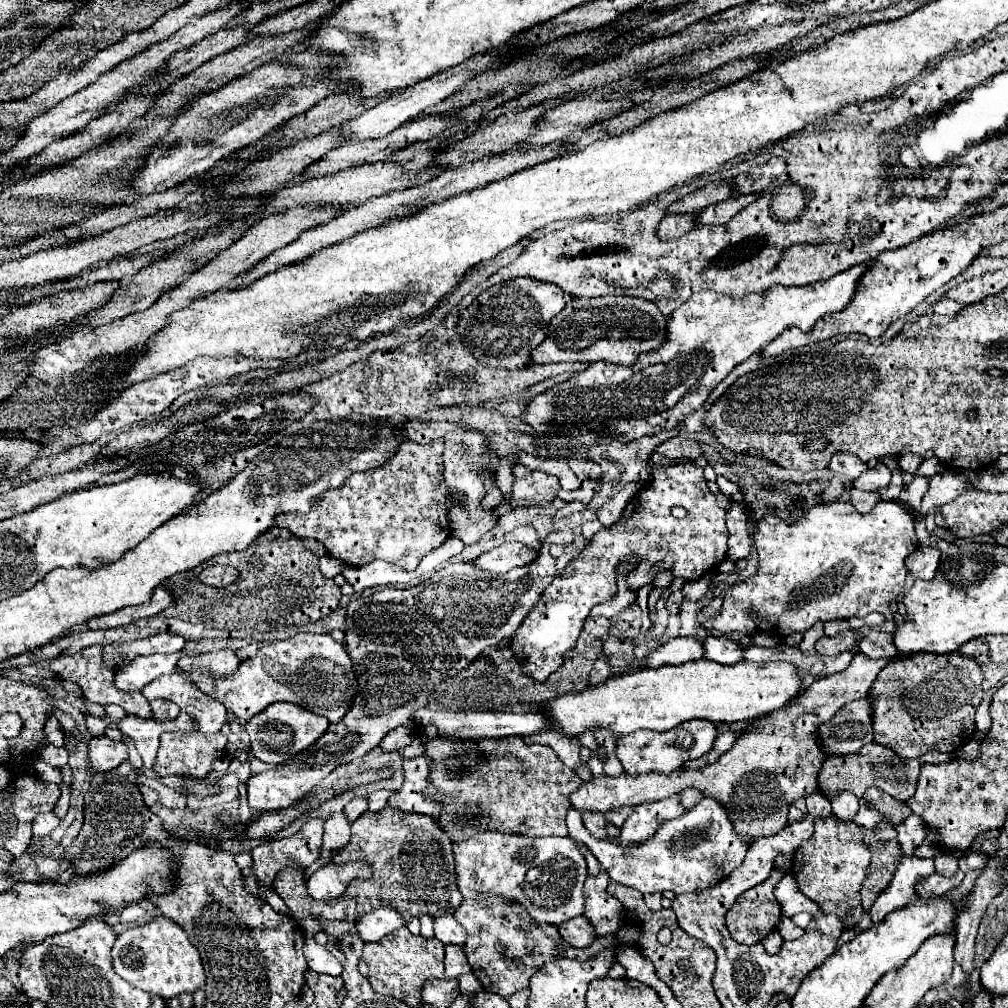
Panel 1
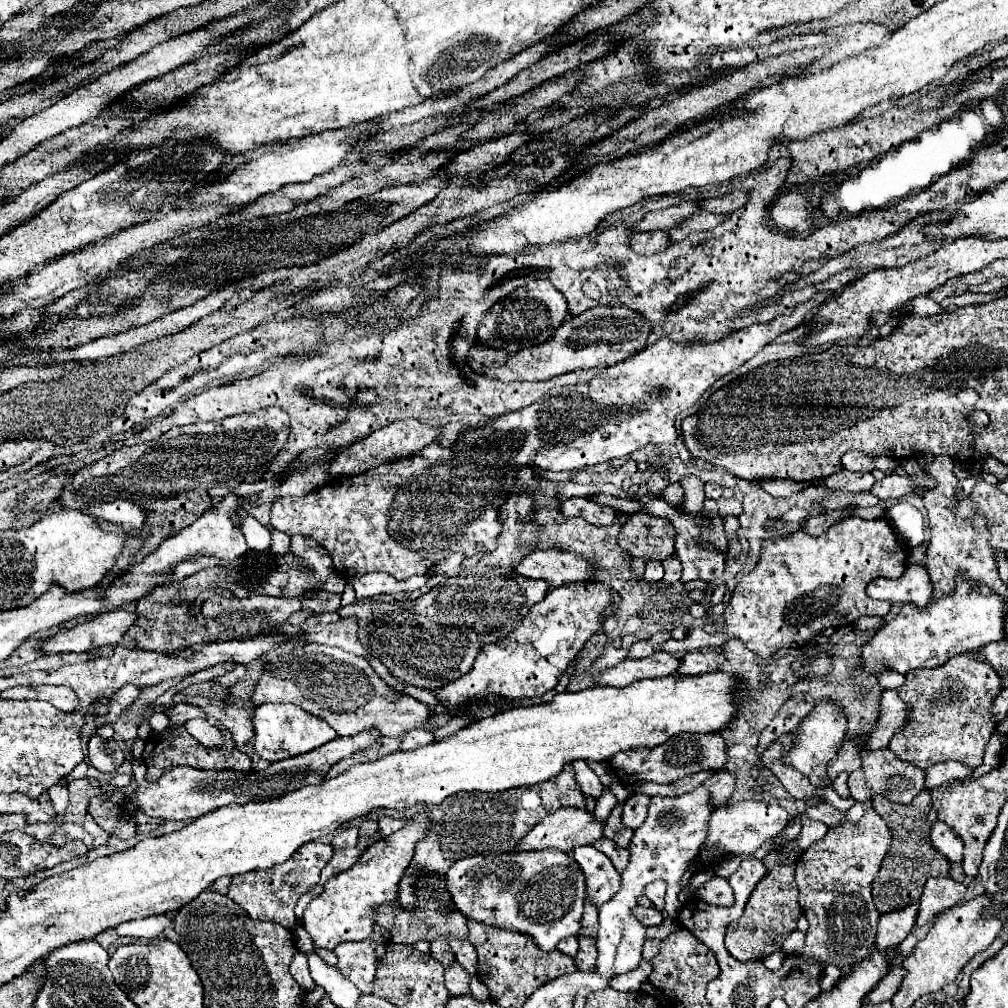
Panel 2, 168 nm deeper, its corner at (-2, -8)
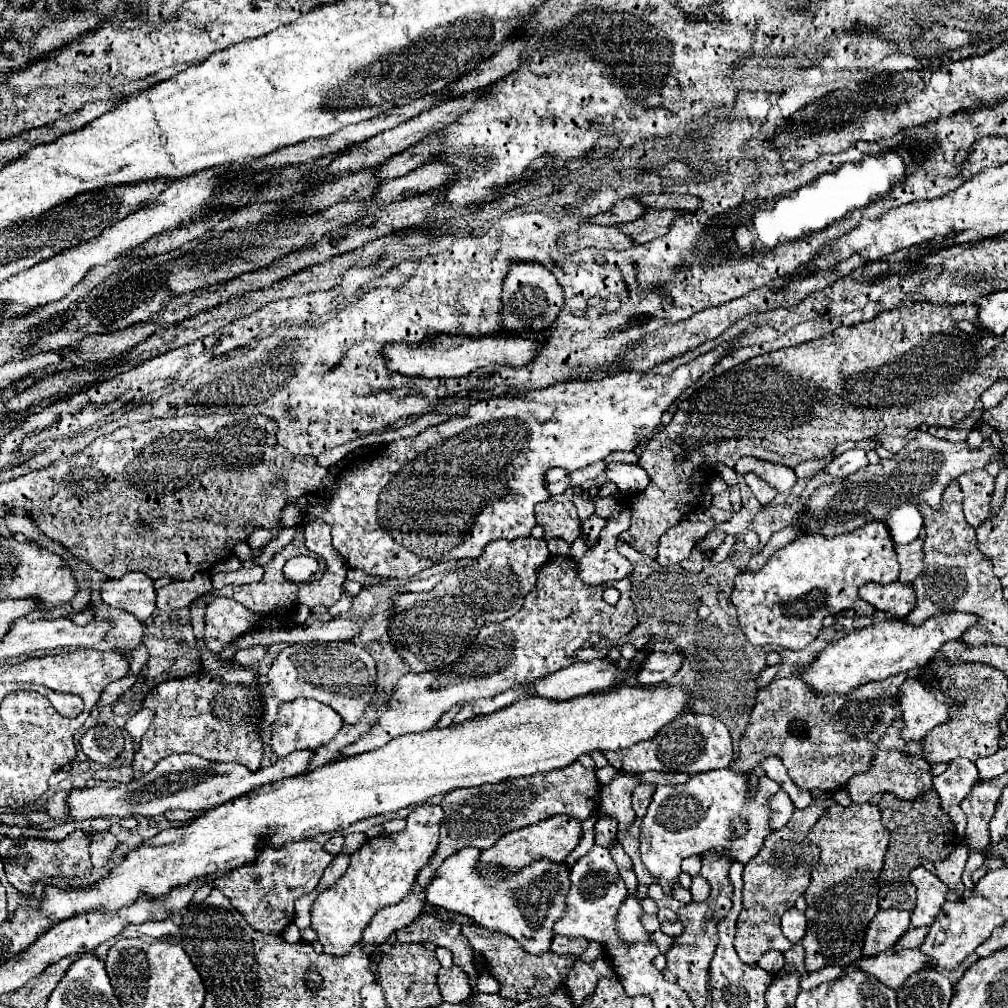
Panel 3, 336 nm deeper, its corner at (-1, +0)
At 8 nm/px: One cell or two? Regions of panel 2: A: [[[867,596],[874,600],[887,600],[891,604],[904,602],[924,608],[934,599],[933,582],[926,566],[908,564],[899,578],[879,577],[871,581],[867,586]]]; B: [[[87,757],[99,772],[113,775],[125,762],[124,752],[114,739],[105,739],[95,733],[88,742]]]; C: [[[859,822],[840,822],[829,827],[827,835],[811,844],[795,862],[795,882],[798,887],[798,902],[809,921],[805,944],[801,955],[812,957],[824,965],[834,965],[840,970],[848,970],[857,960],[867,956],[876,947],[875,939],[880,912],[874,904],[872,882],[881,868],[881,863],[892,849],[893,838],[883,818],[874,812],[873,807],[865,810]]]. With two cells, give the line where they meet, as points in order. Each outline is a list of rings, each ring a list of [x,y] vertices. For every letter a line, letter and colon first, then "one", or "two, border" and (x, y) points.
A: one
B: one
C: one

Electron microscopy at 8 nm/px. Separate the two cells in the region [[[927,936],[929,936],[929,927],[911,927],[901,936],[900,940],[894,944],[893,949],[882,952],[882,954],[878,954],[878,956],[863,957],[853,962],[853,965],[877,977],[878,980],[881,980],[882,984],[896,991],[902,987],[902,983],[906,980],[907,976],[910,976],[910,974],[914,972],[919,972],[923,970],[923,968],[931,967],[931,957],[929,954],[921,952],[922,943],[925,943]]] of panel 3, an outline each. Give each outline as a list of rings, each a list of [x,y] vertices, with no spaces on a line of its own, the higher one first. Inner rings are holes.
[[[911,927],[901,936],[900,940],[894,944],[894,952],[905,951],[905,949],[921,949],[922,943],[925,943],[927,936],[929,936],[929,927]]]
[[[889,949],[878,956],[863,957],[853,965],[870,973],[882,984],[891,990],[898,990],[907,976],[914,972],[919,972],[923,968],[931,967],[931,957],[929,954],[921,952],[921,949],[905,949],[905,951],[894,952]]]

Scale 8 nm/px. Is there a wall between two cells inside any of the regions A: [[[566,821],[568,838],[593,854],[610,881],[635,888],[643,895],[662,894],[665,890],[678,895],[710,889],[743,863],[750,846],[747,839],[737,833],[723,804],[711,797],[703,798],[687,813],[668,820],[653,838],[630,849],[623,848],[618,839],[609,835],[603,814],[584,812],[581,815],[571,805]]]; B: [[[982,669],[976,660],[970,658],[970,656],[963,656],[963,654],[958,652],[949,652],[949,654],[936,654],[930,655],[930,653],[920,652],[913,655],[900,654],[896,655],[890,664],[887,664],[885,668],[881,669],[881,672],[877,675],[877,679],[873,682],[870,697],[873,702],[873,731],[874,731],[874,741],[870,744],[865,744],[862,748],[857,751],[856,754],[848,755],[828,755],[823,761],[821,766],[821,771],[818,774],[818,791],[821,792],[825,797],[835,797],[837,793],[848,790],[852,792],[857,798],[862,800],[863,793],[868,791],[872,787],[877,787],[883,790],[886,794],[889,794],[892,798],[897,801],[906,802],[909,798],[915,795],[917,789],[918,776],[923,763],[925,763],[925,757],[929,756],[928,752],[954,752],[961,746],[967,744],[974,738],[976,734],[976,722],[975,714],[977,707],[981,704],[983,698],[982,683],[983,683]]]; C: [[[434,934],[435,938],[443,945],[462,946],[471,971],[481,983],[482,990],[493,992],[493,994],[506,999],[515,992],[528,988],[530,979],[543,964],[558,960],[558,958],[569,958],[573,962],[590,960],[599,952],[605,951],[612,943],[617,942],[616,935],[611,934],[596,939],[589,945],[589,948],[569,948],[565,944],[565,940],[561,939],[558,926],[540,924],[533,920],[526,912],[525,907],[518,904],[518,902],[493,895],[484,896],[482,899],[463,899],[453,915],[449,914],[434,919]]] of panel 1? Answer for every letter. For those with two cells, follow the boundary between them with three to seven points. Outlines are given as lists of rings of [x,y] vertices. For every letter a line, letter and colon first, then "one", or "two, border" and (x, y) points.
A: two, border (582, 815), (582, 824), (594, 837), (617, 843)
B: two, border (873, 741), (890, 748), (901, 757), (921, 756), (924, 758)
C: two, border (453, 915), (454, 919), (466, 931), (466, 939), (462, 945)

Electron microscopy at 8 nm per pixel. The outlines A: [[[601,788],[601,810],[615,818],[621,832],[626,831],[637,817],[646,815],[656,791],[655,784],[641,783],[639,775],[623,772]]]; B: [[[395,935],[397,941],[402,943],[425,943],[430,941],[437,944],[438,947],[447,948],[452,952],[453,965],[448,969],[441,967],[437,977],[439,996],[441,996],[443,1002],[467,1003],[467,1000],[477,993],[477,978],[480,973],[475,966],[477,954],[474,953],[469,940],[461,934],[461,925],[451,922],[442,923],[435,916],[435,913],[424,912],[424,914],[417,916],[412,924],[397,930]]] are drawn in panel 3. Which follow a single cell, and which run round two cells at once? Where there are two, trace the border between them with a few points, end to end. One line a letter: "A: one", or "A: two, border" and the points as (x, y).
A: two, border (641, 783), (633, 790), (631, 799), (633, 812), (637, 816)
B: two, border (453, 965), (455, 964), (466, 975), (472, 995)

